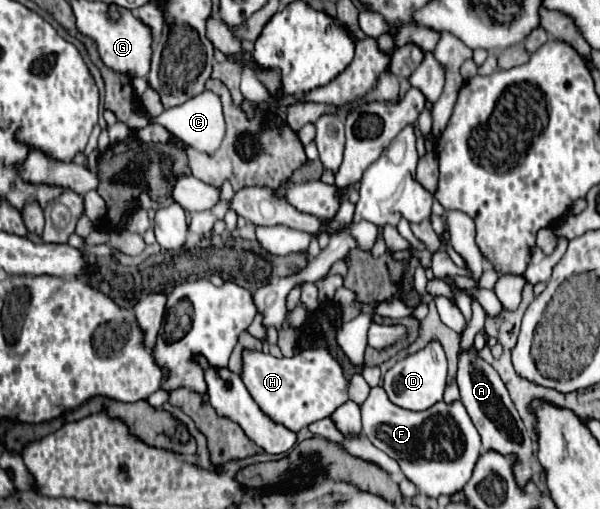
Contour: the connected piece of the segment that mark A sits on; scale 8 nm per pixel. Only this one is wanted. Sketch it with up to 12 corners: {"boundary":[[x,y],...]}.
{"boundary":[[459,355],[461,403],[483,451],[515,457],[517,487],[533,481],[535,443],[497,371]]}

